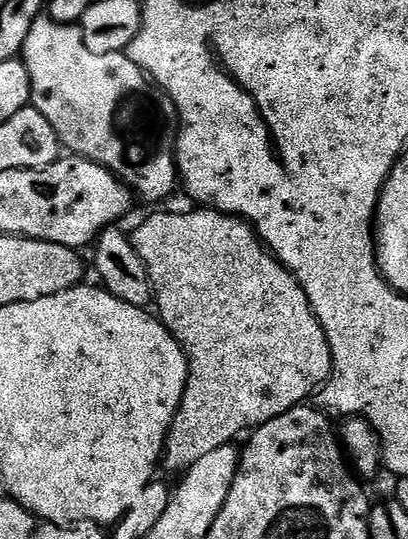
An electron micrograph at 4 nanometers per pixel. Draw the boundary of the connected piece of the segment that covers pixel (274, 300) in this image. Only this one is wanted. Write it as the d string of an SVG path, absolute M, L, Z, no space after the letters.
M213 210L198 211L202 212L158 212L155 216L148 217L135 232L132 232L134 248L138 251L138 257L144 262L146 272L150 276L152 300L155 305L158 303L157 315L162 325L174 336L174 341L181 346L182 353L186 356L186 364L190 368L186 376L186 389L174 419L174 427L170 429L166 439L164 453L165 467L170 467L172 471L178 472L177 474L185 473L187 468L200 462L200 458L216 450L216 446L234 444L241 432L249 433L259 428L264 422L272 422L272 418L280 418L280 414L288 414L288 410L305 405L309 401L306 399L310 395L311 399L329 380L330 369L334 366L334 359L330 356L328 338L308 302L306 291L300 286L298 279L271 254L269 248L262 243L258 233L245 220L237 216L226 216L222 212Z

